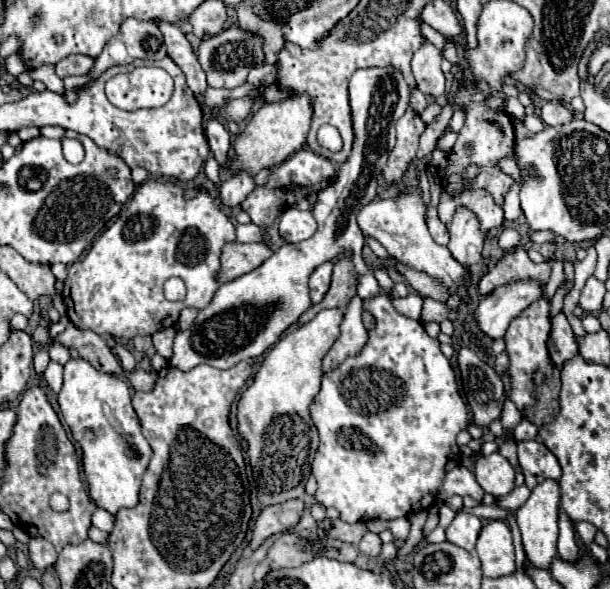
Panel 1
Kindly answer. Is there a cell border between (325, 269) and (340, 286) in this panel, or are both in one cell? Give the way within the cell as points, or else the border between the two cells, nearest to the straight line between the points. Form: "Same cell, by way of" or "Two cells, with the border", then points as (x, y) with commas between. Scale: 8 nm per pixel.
Two cells, with the border (311, 305), (319, 304), (322, 301), (322, 298), (324, 298), (324, 296), (326, 295), (326, 292), (328, 291), (331, 282), (334, 261)

